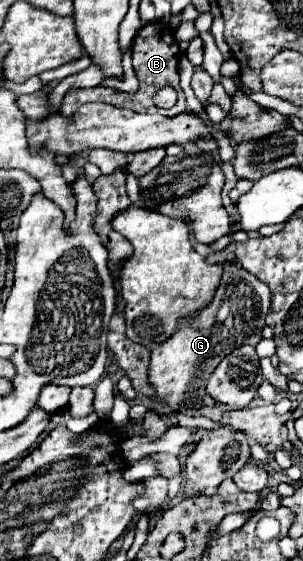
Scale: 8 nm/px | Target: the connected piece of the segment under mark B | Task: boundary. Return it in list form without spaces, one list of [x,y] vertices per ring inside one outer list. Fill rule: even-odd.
[[[162,21],[156,23],[156,29],[150,29],[148,25],[148,31],[142,31],[134,37],[132,41],[132,65],[134,65],[134,71],[136,71],[136,77],[140,81],[140,87],[136,93],[124,93],[124,91],[118,91],[118,89],[110,89],[110,87],[92,87],[92,89],[78,89],[78,87],[72,87],[66,95],[64,95],[64,101],[62,101],[62,107],[60,107],[60,113],[70,117],[72,113],[76,113],[78,107],[86,105],[86,103],[96,103],[96,101],[102,101],[102,103],[110,103],[110,105],[118,105],[118,107],[130,107],[132,111],[138,111],[138,113],[161,113],[166,117],[174,117],[186,111],[187,103],[184,92],[180,87],[180,79],[178,79],[178,55],[180,55],[180,47],[176,45],[176,39],[174,39],[174,31],[170,27],[170,23]],[[164,85],[172,85],[177,91],[177,103],[169,110],[159,109],[152,103],[152,95],[158,87],[164,87]]]

